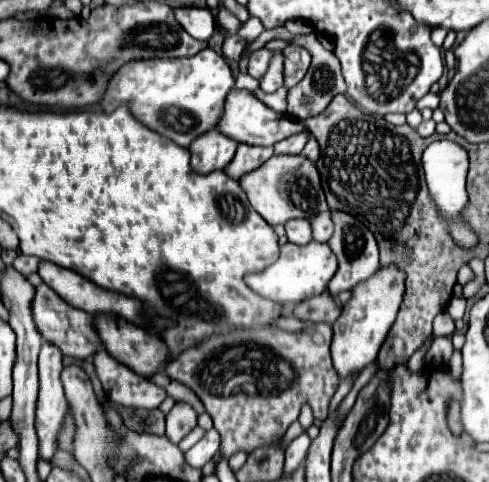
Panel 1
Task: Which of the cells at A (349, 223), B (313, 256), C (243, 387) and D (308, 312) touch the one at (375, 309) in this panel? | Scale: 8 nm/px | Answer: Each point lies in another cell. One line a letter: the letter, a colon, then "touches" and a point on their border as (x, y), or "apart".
A: touches (364, 279)
B: apart
C: touches (331, 355)
D: touches (339, 314)

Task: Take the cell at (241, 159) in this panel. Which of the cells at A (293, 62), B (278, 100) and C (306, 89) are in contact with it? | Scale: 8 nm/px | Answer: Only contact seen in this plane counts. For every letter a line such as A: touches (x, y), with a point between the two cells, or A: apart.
A: apart
B: apart
C: apart

